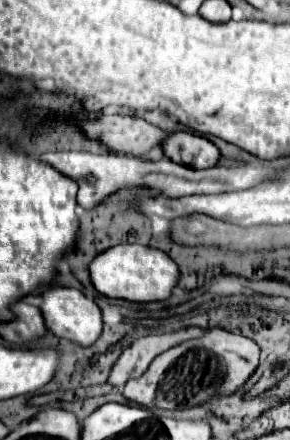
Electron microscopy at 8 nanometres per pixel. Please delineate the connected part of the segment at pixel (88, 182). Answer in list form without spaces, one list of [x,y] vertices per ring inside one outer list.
[[[57,151],[57,153],[43,153],[39,155],[43,163],[49,163],[59,173],[71,177],[79,185],[79,205],[83,209],[99,207],[111,193],[119,189],[157,189],[165,197],[183,197],[183,195],[209,195],[209,193],[227,193],[227,191],[241,191],[257,187],[271,179],[273,171],[263,167],[211,167],[205,171],[189,169],[183,165],[173,163],[171,159],[161,161],[141,161],[127,155],[113,155],[113,153],[87,153],[87,151]]]

